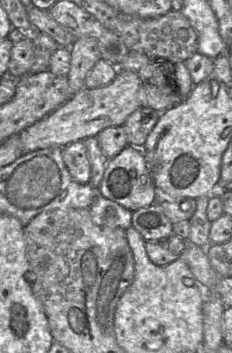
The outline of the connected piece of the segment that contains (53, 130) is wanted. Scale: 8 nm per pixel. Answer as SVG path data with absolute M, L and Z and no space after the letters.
M119 70L117 77L109 85L96 89L83 88L62 106L18 134L23 152L66 147L71 143L95 137L108 127L123 126L127 118L140 108L139 91L144 83L137 74Z

